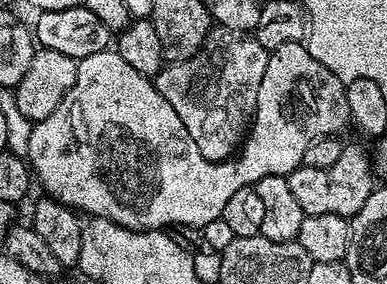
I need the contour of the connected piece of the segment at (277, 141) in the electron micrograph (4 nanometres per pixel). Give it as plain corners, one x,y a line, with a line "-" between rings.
299,41
283,43
283,47
272,50
269,54
267,71
263,75
263,83
259,87
257,113
253,116
252,126
239,152
228,161
208,161
199,151
199,147
195,147
195,139
191,139
187,135
187,127
183,127
183,119
179,119
179,115
175,115
175,107
171,107
171,103
167,103
167,99
163,95
159,95
156,84
150,78
144,77
139,71
135,71
135,67
123,63
121,56
112,48
107,48
95,55
87,55
82,61
77,62
75,83
71,87
71,91
67,91
63,103
59,103
59,107
55,107
55,111
51,111
51,115
47,115
47,119
34,124
29,140
27,161
31,166
31,173
36,184
38,181
45,188
44,192
48,196
62,201
65,205
70,205
72,209
89,217
102,217
108,221
114,221
117,225
122,225
125,229
140,229
142,231
146,229
165,231
177,224
204,227
207,223
221,217
223,207
227,207
227,203
231,199
231,195
235,195
235,191
254,187
264,176
284,177
288,175
292,169
301,168
303,151
307,151
307,147
311,147
311,143
315,143
315,139
344,134
344,129
348,130
351,125
349,100
345,94
345,86
346,82
340,81
331,71
327,71
327,67
323,67
323,63
319,63
319,59
315,59
315,55
311,55
308,44

